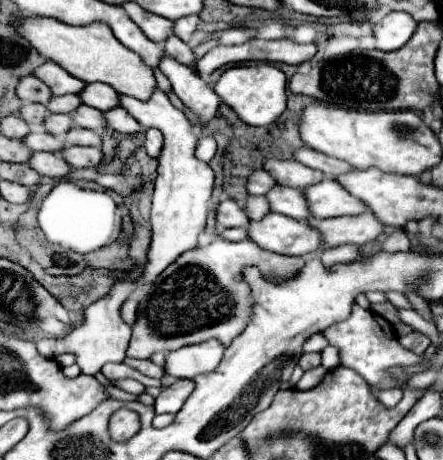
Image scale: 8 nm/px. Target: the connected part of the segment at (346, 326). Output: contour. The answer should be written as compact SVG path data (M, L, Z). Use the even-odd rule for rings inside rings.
M353 305L353 311L351 311L349 319L339 321L339 323L327 327L323 333L325 333L325 337L329 339L331 345L339 347L339 351L341 351L341 365L343 367L352 368L369 385L381 389L401 387L397 380L393 380L389 376L389 368L395 366L410 367L421 361L419 355L415 355L413 351L407 351L407 349L403 349L399 345L397 335L393 331L393 325L387 319L375 315L373 311L361 309L359 305Z

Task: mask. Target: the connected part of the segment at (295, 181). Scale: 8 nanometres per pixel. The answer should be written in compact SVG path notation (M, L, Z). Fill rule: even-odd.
M271 159L265 161L265 171L271 173L271 177L285 187L295 187L295 189L307 189L309 185L315 185L319 181L325 179L323 173L317 173L305 165L301 165L299 161L279 161L279 159Z

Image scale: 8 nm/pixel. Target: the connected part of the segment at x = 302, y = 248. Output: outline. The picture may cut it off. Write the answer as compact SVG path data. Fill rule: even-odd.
M269 213L261 221L253 221L249 237L263 249L279 255L309 255L321 249L321 233L317 229L309 229L305 221L279 213Z

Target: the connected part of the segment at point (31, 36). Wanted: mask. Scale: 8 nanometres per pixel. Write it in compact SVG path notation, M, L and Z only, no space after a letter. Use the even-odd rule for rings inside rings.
M27 17L17 23L17 33L25 37L43 57L59 63L63 69L67 69L71 75L79 77L81 81L87 81L87 83L101 81L111 85L117 93L139 97L141 101L149 101L149 97L153 95L153 89L157 87L153 67L145 65L143 59L131 49L125 49L125 45L121 45L113 37L111 29L105 23L73 27L57 19Z

